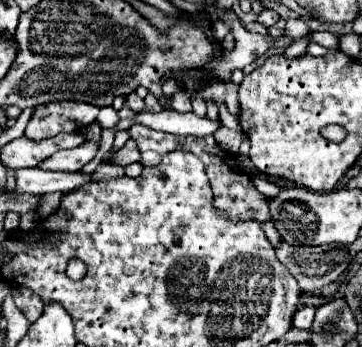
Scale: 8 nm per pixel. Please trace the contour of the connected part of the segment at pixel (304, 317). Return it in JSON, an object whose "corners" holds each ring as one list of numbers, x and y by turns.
{"corners":[[305,305,297,311,297,317,293,317,293,325,299,327,299,329,305,329,305,327,309,329,311,323,313,323,313,317,315,317,315,307]]}

